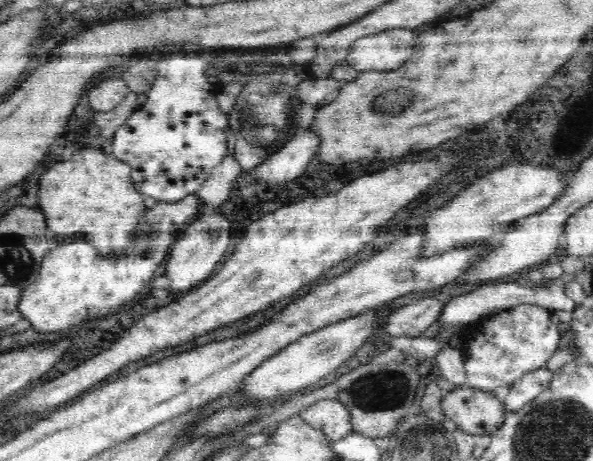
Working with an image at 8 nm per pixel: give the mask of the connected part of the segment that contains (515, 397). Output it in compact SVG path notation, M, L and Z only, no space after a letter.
M544 367L531 371L515 381L503 401L506 411L519 411L525 405L536 401L539 395L549 391L553 375L553 372Z

